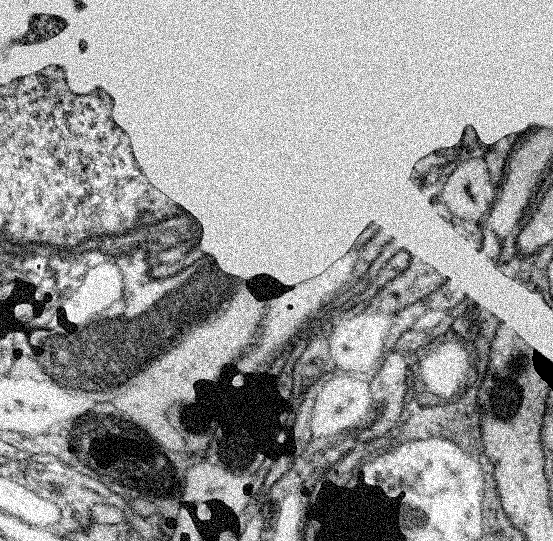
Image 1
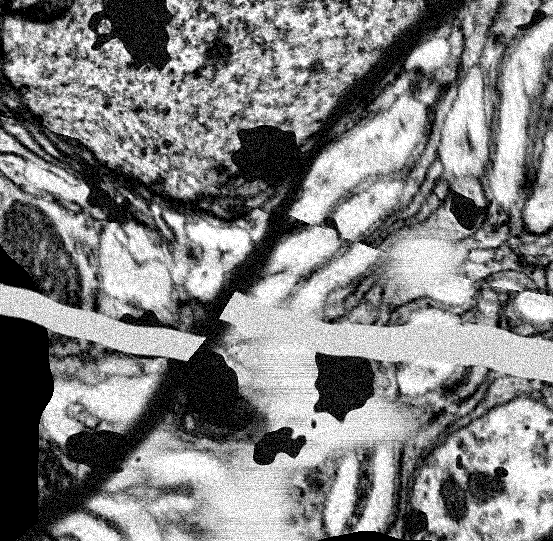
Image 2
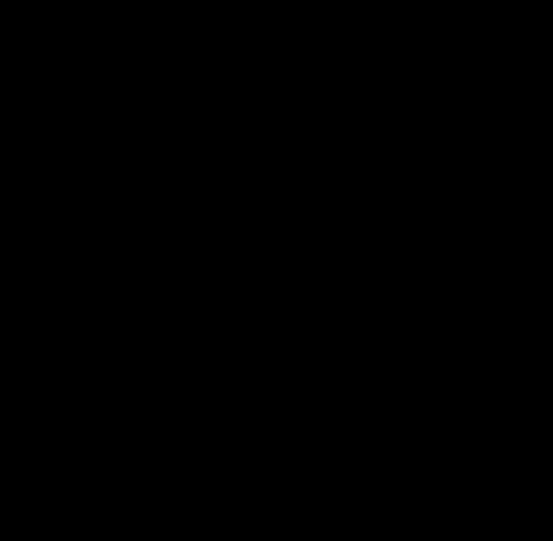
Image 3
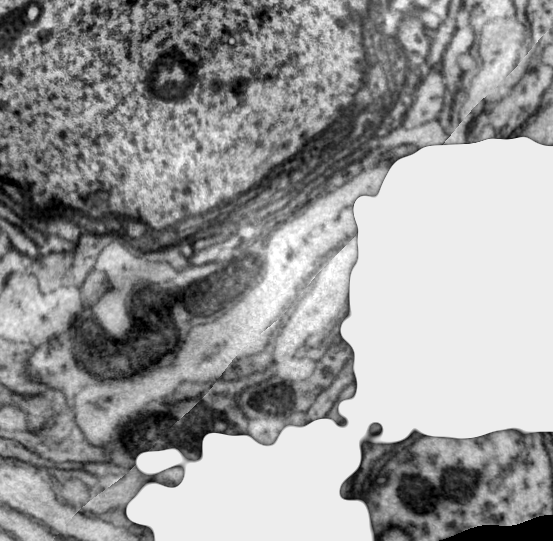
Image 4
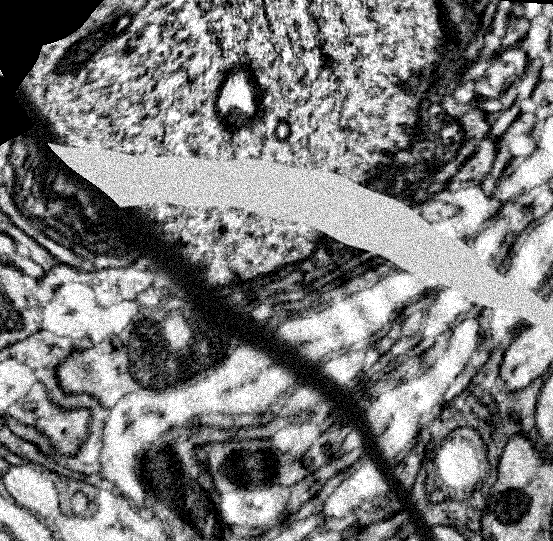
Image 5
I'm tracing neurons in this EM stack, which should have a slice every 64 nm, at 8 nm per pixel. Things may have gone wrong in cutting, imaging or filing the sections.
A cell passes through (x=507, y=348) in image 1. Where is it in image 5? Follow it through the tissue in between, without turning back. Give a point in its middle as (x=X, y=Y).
(x=518, y=512)

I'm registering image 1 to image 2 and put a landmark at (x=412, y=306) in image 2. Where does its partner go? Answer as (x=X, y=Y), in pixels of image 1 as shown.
(x=322, y=383)

